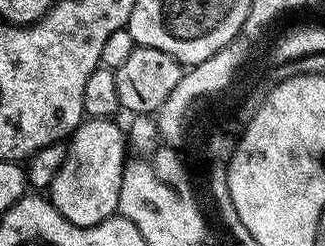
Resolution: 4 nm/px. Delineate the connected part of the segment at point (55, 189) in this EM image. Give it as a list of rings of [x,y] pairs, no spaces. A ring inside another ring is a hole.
[[[87,118],[76,128],[68,143],[66,161],[48,189],[50,202],[72,225],[94,227],[118,211],[128,139],[114,122],[113,118]]]

